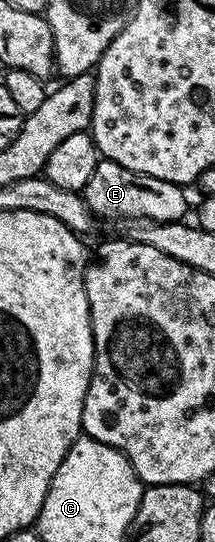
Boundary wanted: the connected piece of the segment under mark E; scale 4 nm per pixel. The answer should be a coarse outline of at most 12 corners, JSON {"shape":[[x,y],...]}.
{"shape":[[96,165],[84,198],[102,219],[176,223],[181,186]]}

